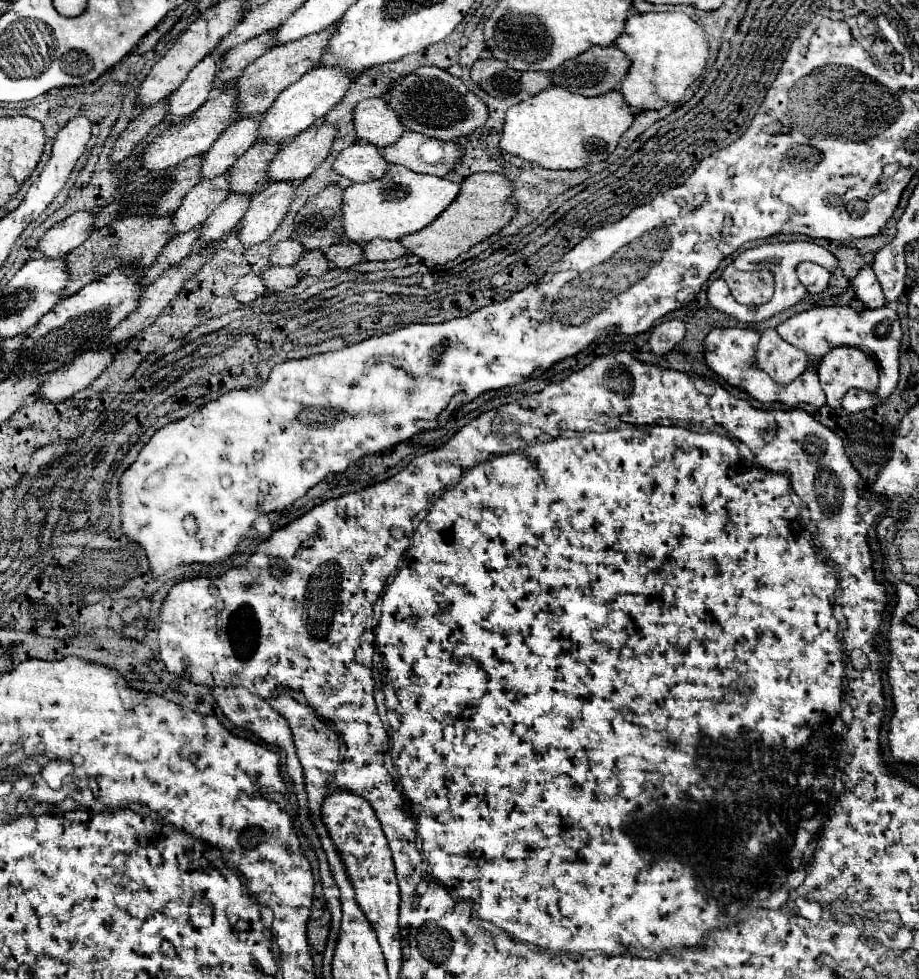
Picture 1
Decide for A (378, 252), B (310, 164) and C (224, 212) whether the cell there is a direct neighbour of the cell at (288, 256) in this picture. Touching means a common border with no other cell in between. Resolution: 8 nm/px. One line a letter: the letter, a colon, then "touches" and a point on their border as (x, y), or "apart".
A: apart
B: apart
C: apart

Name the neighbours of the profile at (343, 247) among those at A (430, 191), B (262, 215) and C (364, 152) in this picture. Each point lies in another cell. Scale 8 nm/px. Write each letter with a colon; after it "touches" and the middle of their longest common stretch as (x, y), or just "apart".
A: touches (353, 241)
B: apart
C: apart

